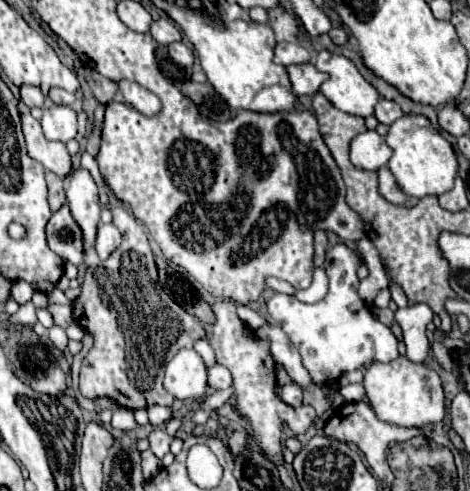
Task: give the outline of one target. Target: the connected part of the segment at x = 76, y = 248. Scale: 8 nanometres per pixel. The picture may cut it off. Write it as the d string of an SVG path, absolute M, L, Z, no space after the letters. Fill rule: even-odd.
M63 204L61 210L57 210L47 222L47 244L65 262L71 262L75 266L83 264L85 250L83 250L81 228L73 220L67 204Z

